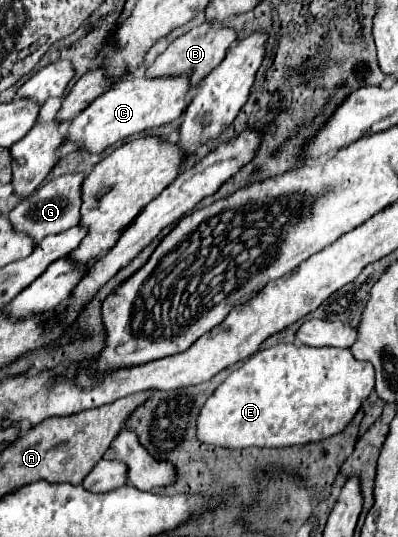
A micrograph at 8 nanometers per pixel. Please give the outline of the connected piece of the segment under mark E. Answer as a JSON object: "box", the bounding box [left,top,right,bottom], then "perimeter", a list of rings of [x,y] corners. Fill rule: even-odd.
{"box":[197,319,375,449],"perimeter":[[[309,319],[295,335],[303,345],[279,343],[257,351],[205,401],[197,417],[197,439],[225,449],[289,447],[343,431],[375,385],[373,367],[357,361],[349,349],[339,349],[351,347],[355,337],[357,329],[341,321]]]}

